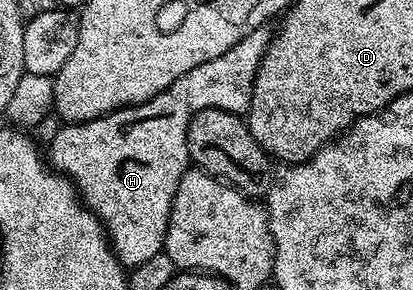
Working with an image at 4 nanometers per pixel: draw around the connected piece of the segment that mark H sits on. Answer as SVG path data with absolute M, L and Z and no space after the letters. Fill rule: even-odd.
M268 24L260 25L255 31L251 31L251 35L243 35L243 39L239 39L239 43L235 43L235 47L223 51L223 55L219 55L207 63L199 63L199 67L195 67L191 71L187 71L187 75L175 79L175 83L171 83L171 87L167 87L162 93L152 97L150 101L144 101L142 105L128 105L125 109L116 109L113 113L96 117L90 121L62 124L60 126L62 129L50 139L49 153L47 149L48 164L57 172L62 173L63 176L68 177L76 185L85 208L90 209L101 220L101 224L104 225L105 231L109 235L109 243L113 246L113 252L117 254L117 258L120 259L122 265L126 267L142 265L147 263L147 259L155 259L155 255L159 255L164 250L175 191L179 187L179 179L183 179L186 169L190 168L191 165L189 152L187 151L187 127L191 123L193 116L204 109L218 109L219 111L227 111L238 115L248 114L255 75L259 71L259 63L269 46L269 40L272 39L274 34L274 30L269 28Z

